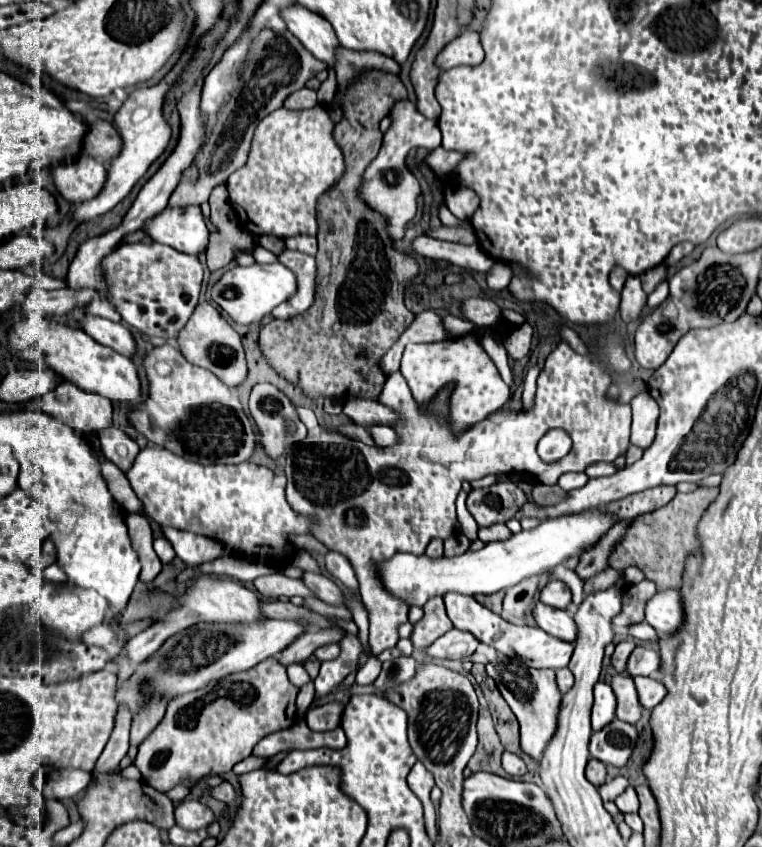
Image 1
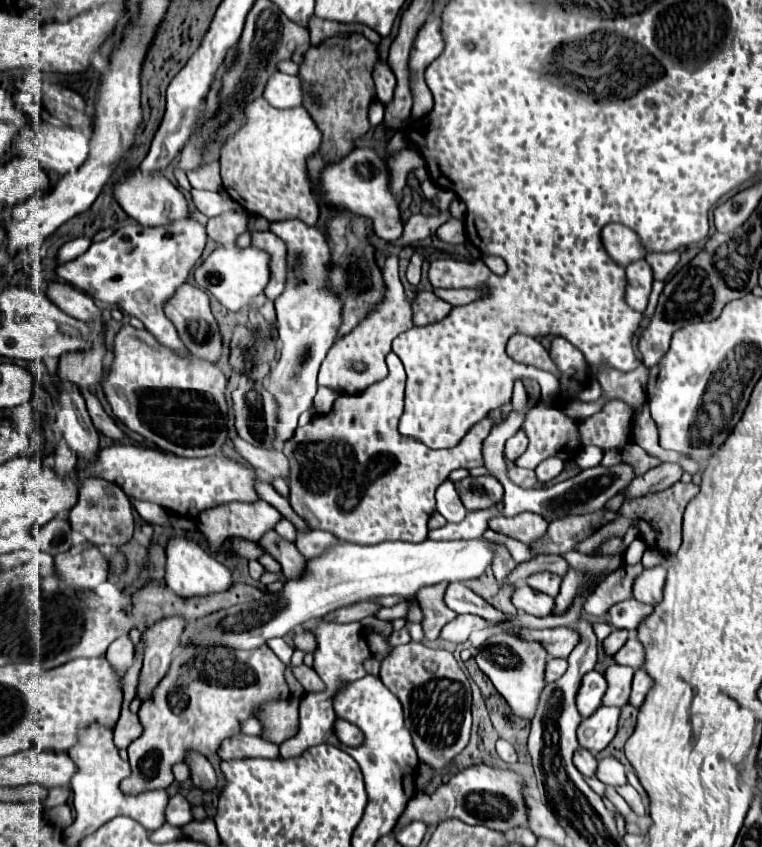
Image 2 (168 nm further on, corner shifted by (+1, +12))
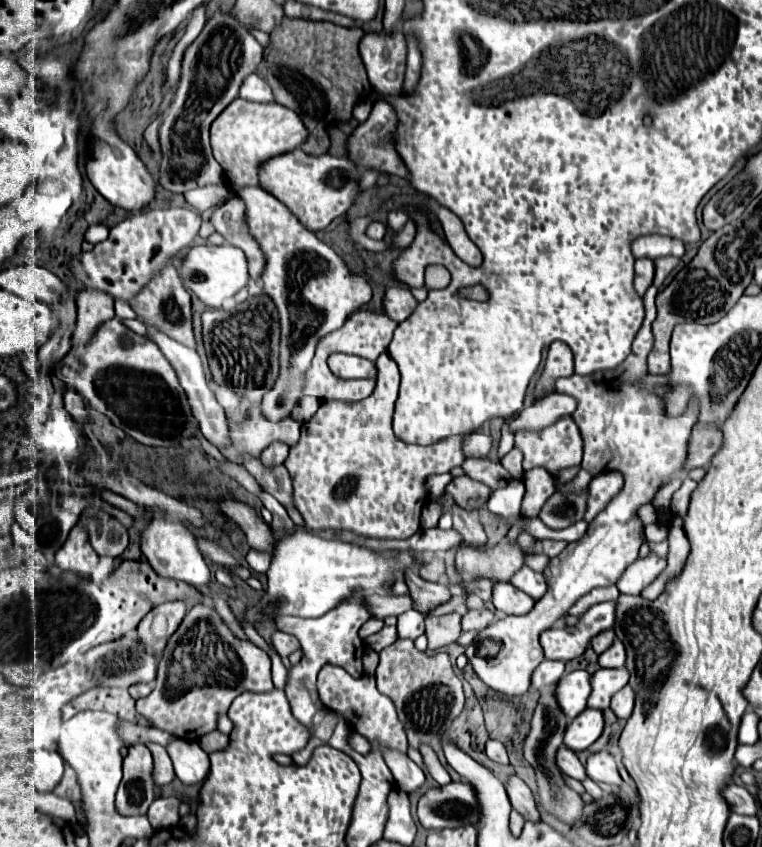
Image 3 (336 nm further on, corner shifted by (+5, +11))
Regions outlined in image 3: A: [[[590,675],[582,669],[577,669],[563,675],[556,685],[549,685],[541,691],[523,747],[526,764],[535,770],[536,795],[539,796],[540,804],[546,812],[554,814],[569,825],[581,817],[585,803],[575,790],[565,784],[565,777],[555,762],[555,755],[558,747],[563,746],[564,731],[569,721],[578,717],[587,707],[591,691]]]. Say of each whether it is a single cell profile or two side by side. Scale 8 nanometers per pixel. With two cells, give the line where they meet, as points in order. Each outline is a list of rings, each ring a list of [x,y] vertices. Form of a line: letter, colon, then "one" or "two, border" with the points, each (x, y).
A: two, border (555, 685), (554, 697), (557, 701), (557, 706), (570, 719)

